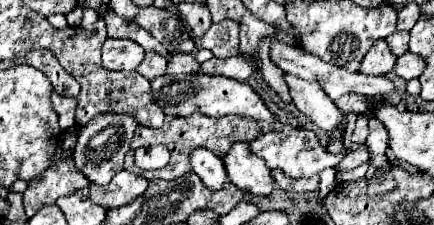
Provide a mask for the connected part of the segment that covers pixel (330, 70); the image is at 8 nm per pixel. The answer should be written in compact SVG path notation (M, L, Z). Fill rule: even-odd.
M272 38L272 42L270 42L270 60L272 60L276 66L280 66L280 70L284 70L284 72L300 74L300 78L318 80L318 82L322 84L324 92L326 92L332 100L338 100L340 96L350 94L350 92L354 92L354 94L364 94L364 96L372 96L372 98L374 98L374 96L382 98L382 96L394 92L394 86L392 86L392 82L390 82L386 76L366 76L366 74L362 74L362 72L348 72L348 70L344 70L344 68L340 68L340 66L336 66L336 64L328 64L328 62L324 62L324 60L320 60L320 58L316 58L316 56L304 52L304 50L300 50L298 46L284 44L284 42L276 40L276 38Z

